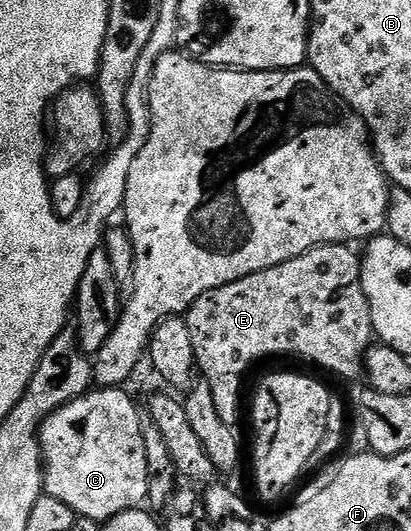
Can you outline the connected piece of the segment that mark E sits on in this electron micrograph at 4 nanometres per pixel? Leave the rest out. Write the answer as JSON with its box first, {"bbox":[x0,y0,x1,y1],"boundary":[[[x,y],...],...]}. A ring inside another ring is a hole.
{"bbox":[183,243,375,429],"boundary":[[[348,243],[344,244],[320,244],[317,248],[307,250],[279,266],[271,266],[267,270],[259,270],[255,274],[247,274],[247,278],[239,278],[227,286],[219,286],[207,294],[203,294],[184,313],[183,319],[187,322],[187,330],[191,330],[191,346],[195,346],[195,358],[197,368],[203,375],[204,383],[211,386],[211,394],[215,398],[215,410],[219,410],[219,418],[229,428],[236,429],[237,407],[241,404],[241,379],[245,376],[245,371],[252,366],[256,360],[261,360],[264,356],[302,356],[305,360],[310,360],[313,364],[318,364],[321,368],[326,368],[329,372],[334,372],[337,376],[361,376],[363,372],[363,361],[366,352],[370,349],[375,340],[373,330],[373,319],[369,303],[365,297],[365,291],[361,285],[361,261],[362,257],[352,252]]]}

